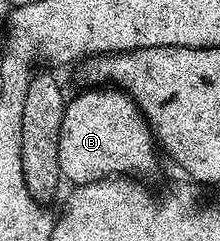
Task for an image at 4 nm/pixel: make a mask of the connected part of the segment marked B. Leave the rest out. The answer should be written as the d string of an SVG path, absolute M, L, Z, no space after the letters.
M91 86L83 91L87 92L68 99L65 118L61 122L61 142L57 150L60 177L66 183L68 180L71 186L78 186L120 174L130 174L135 178L149 175L155 168L157 141L135 100L114 86Z

